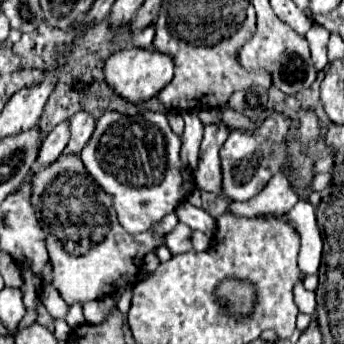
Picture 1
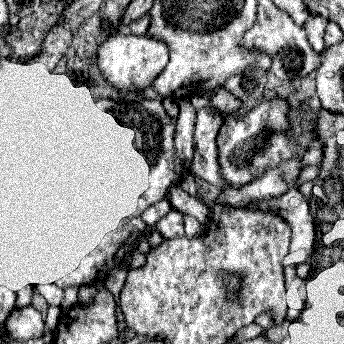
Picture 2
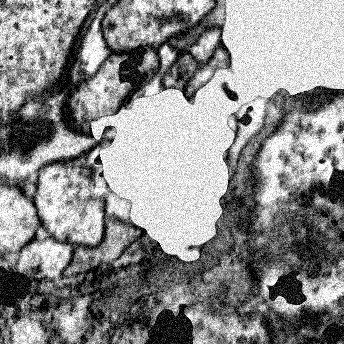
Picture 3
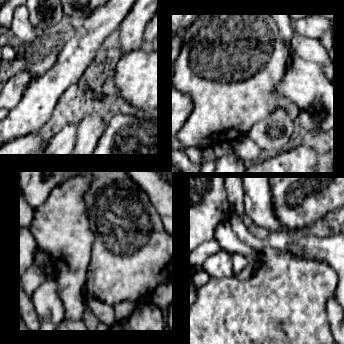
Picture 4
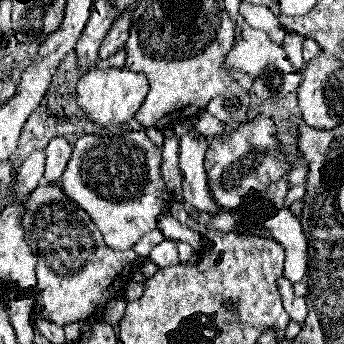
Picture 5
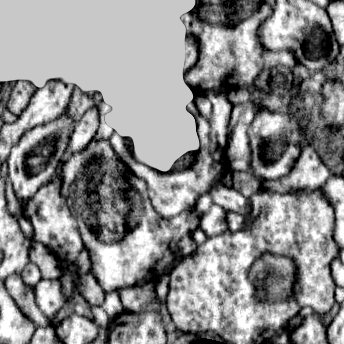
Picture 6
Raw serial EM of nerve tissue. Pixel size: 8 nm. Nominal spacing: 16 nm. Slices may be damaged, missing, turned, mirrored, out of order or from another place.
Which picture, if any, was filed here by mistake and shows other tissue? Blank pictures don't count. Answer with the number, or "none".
3

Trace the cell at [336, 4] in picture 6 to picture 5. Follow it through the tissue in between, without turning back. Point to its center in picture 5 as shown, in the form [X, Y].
[293, 44]

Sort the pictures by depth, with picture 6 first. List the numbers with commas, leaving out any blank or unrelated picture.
6, 1, 2, 5, 4

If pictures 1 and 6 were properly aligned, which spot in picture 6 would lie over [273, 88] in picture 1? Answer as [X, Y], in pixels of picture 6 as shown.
[298, 64]

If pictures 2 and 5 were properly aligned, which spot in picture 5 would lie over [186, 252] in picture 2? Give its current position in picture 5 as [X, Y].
[182, 279]

